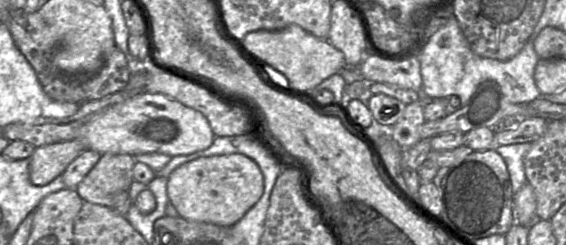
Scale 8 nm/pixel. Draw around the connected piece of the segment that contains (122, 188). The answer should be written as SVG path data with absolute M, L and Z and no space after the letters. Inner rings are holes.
M102 154L75 189L84 202L115 209L129 197L135 163L128 154Z

